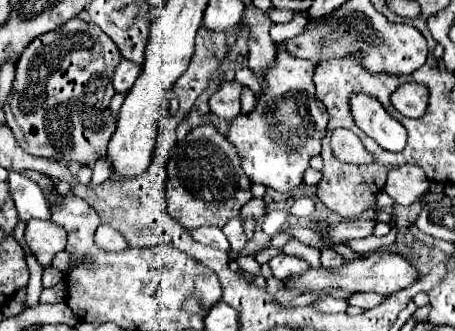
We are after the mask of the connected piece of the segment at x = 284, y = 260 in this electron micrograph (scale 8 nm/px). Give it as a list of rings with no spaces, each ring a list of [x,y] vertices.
[[[276,255],[268,261],[270,269],[272,269],[272,275],[278,277],[278,279],[284,279],[284,277],[296,277],[296,273],[304,273],[304,269],[308,269],[308,261],[300,259],[300,257],[292,257],[292,255]]]

